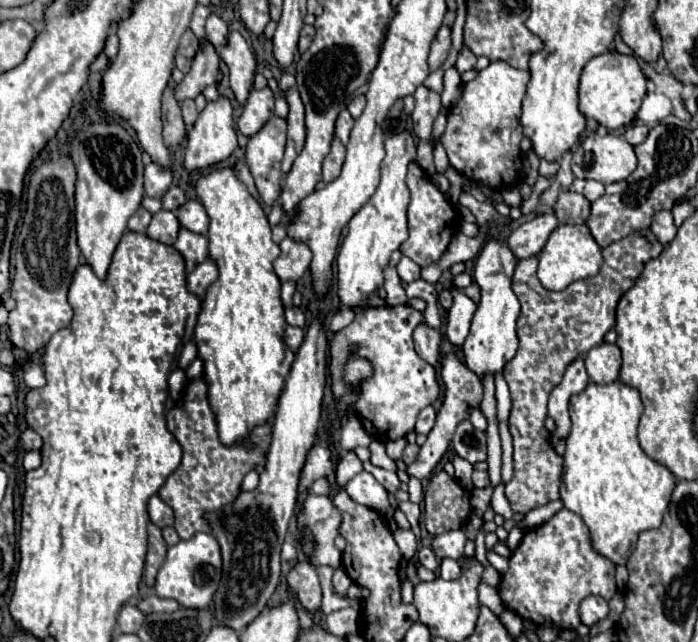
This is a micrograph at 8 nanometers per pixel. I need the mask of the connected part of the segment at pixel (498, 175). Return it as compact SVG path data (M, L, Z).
M504 60L490 62L488 68L464 84L462 98L448 112L448 124L440 142L448 152L448 162L468 180L490 188L506 188L520 180L520 104L526 94L530 74Z

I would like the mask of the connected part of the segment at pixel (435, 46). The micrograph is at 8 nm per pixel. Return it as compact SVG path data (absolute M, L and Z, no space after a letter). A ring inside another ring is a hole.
M442 26L432 42L432 48L430 48L430 58L428 58L428 66L430 66L430 72L434 72L436 68L440 68L444 64L444 60L448 58L448 52L450 52L450 46L452 46L452 30L448 26Z

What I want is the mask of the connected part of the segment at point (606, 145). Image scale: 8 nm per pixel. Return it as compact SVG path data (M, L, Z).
M588 134L574 150L572 172L576 178L592 178L612 184L628 178L636 170L634 148L614 134Z

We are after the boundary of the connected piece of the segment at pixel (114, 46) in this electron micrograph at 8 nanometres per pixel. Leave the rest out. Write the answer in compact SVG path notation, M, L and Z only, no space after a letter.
M110 30L106 44L104 44L104 54L112 60L116 56L116 52L118 52L118 36L116 36L116 30Z

